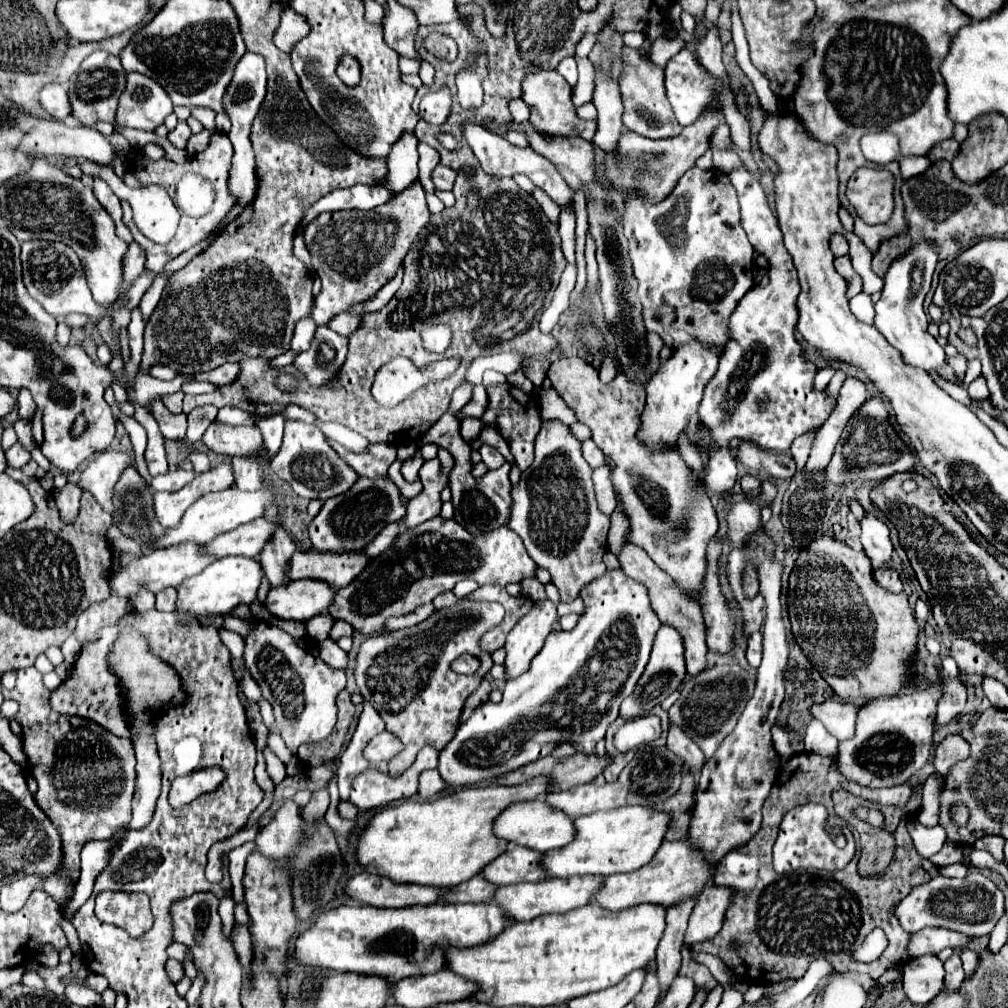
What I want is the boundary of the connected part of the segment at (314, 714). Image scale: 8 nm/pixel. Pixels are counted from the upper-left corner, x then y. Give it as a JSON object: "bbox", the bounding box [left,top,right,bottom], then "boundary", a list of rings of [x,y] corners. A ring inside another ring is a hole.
{"bbox":[231,606,345,752],"boundary":[[[239,606],[231,616],[245,618],[253,624],[251,632],[245,636],[245,666],[261,686],[263,698],[273,706],[277,728],[289,750],[297,752],[297,748],[305,742],[321,742],[327,734],[333,732],[337,722],[337,694],[345,688],[345,674],[327,666],[319,656],[319,642],[303,636],[293,638],[279,626],[269,626],[267,622],[255,620],[251,616],[249,606]]]}

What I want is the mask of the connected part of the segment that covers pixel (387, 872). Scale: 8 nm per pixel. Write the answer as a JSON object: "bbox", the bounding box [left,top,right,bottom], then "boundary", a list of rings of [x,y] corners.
{"bbox":[357,778,549,888],"boundary":[[[533,778],[517,786],[487,784],[463,788],[435,802],[405,800],[393,804],[367,824],[357,846],[357,860],[399,884],[407,882],[439,888],[447,888],[449,884],[457,886],[479,874],[489,862],[493,862],[493,858],[509,848],[507,842],[499,842],[491,834],[495,816],[515,802],[535,800],[549,792],[547,778]]]}

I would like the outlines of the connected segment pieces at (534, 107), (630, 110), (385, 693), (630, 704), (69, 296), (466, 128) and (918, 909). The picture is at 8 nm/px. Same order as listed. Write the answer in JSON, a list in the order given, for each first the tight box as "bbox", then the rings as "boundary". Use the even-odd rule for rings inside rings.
[{"bbox":[521,70,597,136],"boundary":[[[537,70],[537,72],[525,74],[521,98],[530,108],[529,122],[540,133],[561,136],[593,136],[595,134],[597,121],[585,121],[575,116],[575,108],[571,104],[571,86],[555,70]]]},{"bbox":[619,48,681,138],"boundary":[[[623,48],[623,72],[619,76],[621,86],[621,98],[623,98],[623,124],[645,136],[645,138],[671,138],[681,132],[679,122],[675,122],[675,114],[671,110],[671,104],[667,102],[665,82],[663,82],[663,70],[655,66],[651,60],[643,60],[637,50]]]},{"bbox":[355,598,503,778],"boundary":[[[463,598],[441,610],[435,610],[419,626],[381,632],[367,638],[357,656],[355,678],[363,698],[375,706],[379,716],[385,720],[387,730],[403,742],[403,750],[387,764],[391,778],[403,774],[425,744],[443,750],[443,746],[451,742],[455,730],[459,728],[459,716],[467,696],[479,686],[479,680],[493,666],[491,654],[481,650],[479,640],[503,620],[503,606],[497,602],[475,602]],[[439,612],[447,616],[441,616]],[[461,654],[471,654],[481,660],[481,668],[475,676],[451,672],[451,662]],[[423,708],[425,712],[421,712]],[[407,734],[413,736],[407,738]]]},{"bbox":[619,624,685,718],"boundary":[[[661,624],[657,636],[655,636],[655,644],[653,644],[653,652],[649,658],[649,664],[643,672],[643,676],[639,678],[635,692],[631,694],[631,698],[623,700],[623,706],[619,708],[619,716],[621,718],[637,718],[645,712],[649,712],[653,706],[661,704],[671,692],[675,692],[681,682],[685,678],[685,660],[683,660],[683,640],[679,636],[679,632],[667,624]]]},{"bbox":[21,242,155,324],"boundary":[[[23,242],[21,246],[21,262],[23,262],[23,284],[27,288],[27,292],[51,314],[51,316],[65,316],[65,314],[85,314],[93,320],[93,324],[99,324],[103,316],[113,318],[115,310],[125,306],[127,310],[131,310],[133,306],[139,304],[141,296],[145,294],[145,290],[153,284],[155,276],[147,274],[145,270],[137,276],[137,280],[131,284],[131,288],[127,290],[127,294],[119,300],[113,302],[111,306],[101,306],[93,300],[91,290],[87,286],[87,278],[83,272],[83,266],[77,258],[77,254],[63,242]]]},{"bbox":[461,124,573,208],"boundary":[[[461,124],[463,128],[463,138],[467,140],[469,148],[473,150],[473,154],[479,158],[481,168],[489,174],[489,176],[513,176],[513,174],[525,174],[533,180],[535,186],[543,188],[561,208],[567,208],[573,204],[573,190],[565,184],[565,180],[559,176],[559,172],[555,170],[555,166],[551,162],[547,162],[541,154],[537,154],[531,148],[517,148],[513,144],[509,144],[505,138],[481,128],[479,124]]]},{"bbox":[895,872,1005,938],"boundary":[[[969,872],[963,880],[937,876],[925,884],[915,886],[895,908],[895,916],[901,928],[909,934],[919,932],[927,926],[943,926],[975,938],[987,936],[1003,914],[1005,914],[1003,892],[985,874],[979,872]]]}]

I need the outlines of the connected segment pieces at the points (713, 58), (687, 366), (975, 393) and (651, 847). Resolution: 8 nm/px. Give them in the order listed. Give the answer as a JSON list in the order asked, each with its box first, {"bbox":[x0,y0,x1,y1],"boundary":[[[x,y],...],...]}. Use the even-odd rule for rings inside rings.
[{"bbox":[695,26,725,78],"boundary":[[[711,26],[705,34],[703,40],[695,42],[695,52],[699,56],[699,60],[705,64],[705,68],[709,72],[713,72],[719,78],[725,78],[725,66],[721,62],[721,38],[719,38],[719,28]]]},{"bbox":[639,342,719,450],"boundary":[[[687,342],[687,346],[673,350],[673,356],[667,362],[663,362],[663,366],[649,378],[649,382],[645,384],[647,406],[645,406],[645,412],[641,416],[641,428],[639,428],[639,438],[643,440],[645,446],[649,446],[651,450],[659,450],[663,446],[677,446],[677,434],[681,430],[685,430],[691,440],[695,440],[695,442],[699,440],[697,406],[703,398],[703,388],[705,388],[707,380],[717,370],[717,360],[719,360],[719,350],[715,350],[715,346],[703,346],[703,342]]]},{"bbox":[967,376,989,400],"boundary":[[[983,376],[975,378],[975,380],[967,386],[967,392],[969,392],[969,396],[975,398],[975,400],[985,400],[985,398],[989,396],[989,390],[987,390],[987,384],[983,382]]]},{"bbox":[543,806,671,878],"boundary":[[[623,806],[575,818],[575,842],[565,848],[547,852],[543,858],[543,868],[547,868],[549,876],[559,878],[573,876],[575,872],[633,872],[651,862],[655,850],[659,850],[659,846],[665,842],[665,834],[671,822],[671,814],[643,806]]]}]

